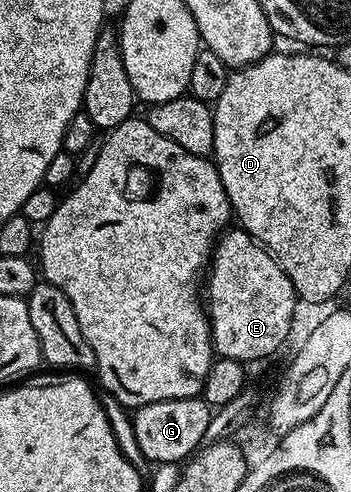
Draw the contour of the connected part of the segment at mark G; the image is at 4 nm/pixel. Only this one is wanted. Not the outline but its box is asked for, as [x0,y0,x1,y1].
[131,396,212,465]

